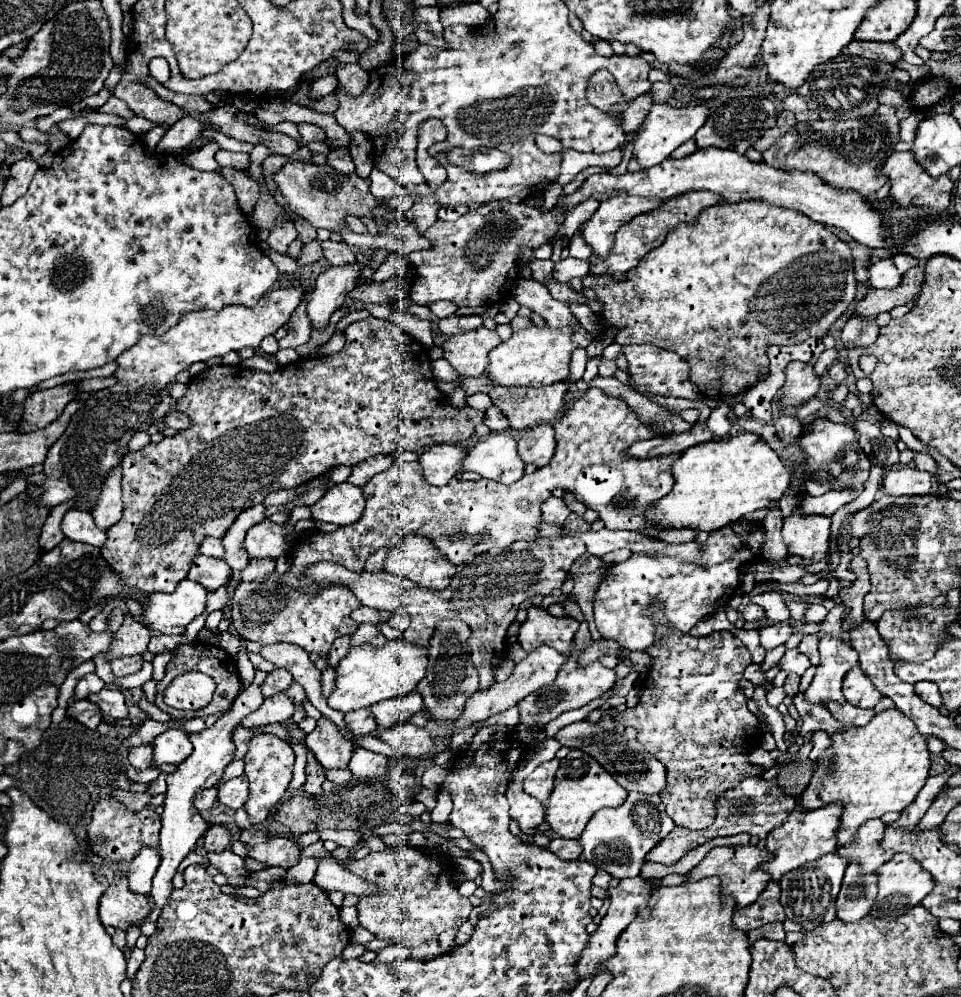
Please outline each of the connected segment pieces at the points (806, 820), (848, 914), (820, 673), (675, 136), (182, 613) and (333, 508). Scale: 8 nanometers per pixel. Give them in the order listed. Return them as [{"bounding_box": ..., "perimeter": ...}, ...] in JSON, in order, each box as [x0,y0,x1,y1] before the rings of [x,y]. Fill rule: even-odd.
[{"bounding_box":[763,801,841,881],"perimeter":[[[797,801],[799,811],[789,813],[789,817],[785,819],[785,823],[777,829],[773,829],[767,837],[767,849],[773,853],[773,859],[769,863],[763,865],[763,869],[771,875],[773,881],[781,879],[785,873],[819,859],[821,855],[827,853],[835,853],[837,845],[837,829],[841,827],[841,805],[833,803],[833,805],[825,805],[819,809],[803,809],[801,801]]]},{"bounding_box":[837,861,877,923],"perimeter":[[[857,861],[849,863],[845,879],[837,897],[837,917],[845,923],[853,923],[869,915],[877,897],[877,871],[861,873]]]},{"bounding_box":[805,635,859,707],"perimeter":[[[823,635],[819,641],[819,653],[821,653],[821,665],[817,667],[817,673],[805,691],[807,701],[823,707],[825,707],[823,701],[845,703],[841,683],[845,673],[859,663],[857,651],[851,649],[849,643],[833,635]]]},{"bounding_box":[633,101,709,167],"perimeter":[[[705,101],[701,103],[689,103],[681,107],[671,107],[671,105],[659,105],[655,103],[645,121],[641,123],[639,131],[633,135],[633,155],[637,155],[637,163],[641,167],[653,167],[659,165],[663,159],[667,159],[679,145],[685,141],[693,139],[695,133],[705,125],[709,115],[709,105]]]},{"bounding_box":[141,579,207,635],"perimeter":[[[183,579],[183,581],[179,581],[177,589],[169,595],[167,593],[149,595],[149,601],[145,601],[145,605],[141,605],[143,625],[161,635],[181,635],[187,629],[187,625],[205,611],[205,601],[207,601],[207,591],[201,585],[197,585],[195,581]]]},{"bounding_box":[309,483,365,527],"perimeter":[[[339,483],[339,485],[333,485],[309,509],[315,521],[325,521],[325,523],[343,527],[359,521],[365,509],[365,497],[359,487],[351,483]]]}]

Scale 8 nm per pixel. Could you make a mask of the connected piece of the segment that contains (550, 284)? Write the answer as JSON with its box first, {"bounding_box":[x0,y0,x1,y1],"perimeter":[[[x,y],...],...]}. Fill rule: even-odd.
{"bounding_box":[545,281,587,303],"perimeter":[[[545,281],[545,287],[549,289],[551,297],[563,303],[587,303],[587,299],[583,297],[583,293],[577,293],[569,283],[559,283],[559,281]]]}

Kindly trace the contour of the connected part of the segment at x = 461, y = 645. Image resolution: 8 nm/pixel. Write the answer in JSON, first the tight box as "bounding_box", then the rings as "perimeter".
{"bounding_box":[417,619,479,721],"perimeter":[[[443,619],[437,621],[435,633],[429,643],[429,667],[427,677],[417,685],[417,693],[421,693],[425,709],[443,721],[455,721],[463,713],[465,701],[479,689],[479,677],[469,661],[469,645],[467,639],[471,629],[465,621],[459,619]]]}

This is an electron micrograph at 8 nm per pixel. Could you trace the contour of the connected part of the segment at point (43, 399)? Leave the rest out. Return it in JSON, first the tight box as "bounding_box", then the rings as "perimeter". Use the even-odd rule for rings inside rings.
{"bounding_box":[19,383,77,433],"perimeter":[[[67,383],[67,385],[45,389],[45,391],[35,391],[25,401],[25,413],[19,423],[19,431],[29,433],[29,431],[43,429],[51,421],[55,421],[63,413],[65,405],[73,401],[75,397],[77,397],[75,383]]]}

